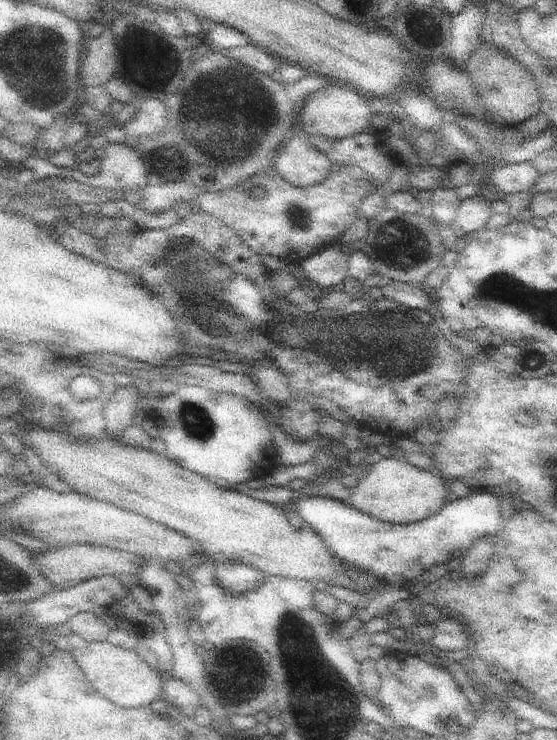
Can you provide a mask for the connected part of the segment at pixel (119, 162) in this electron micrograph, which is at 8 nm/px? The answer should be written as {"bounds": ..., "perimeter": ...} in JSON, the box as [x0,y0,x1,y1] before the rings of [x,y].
{"bounds":[78,139,148,192],"perimeter":[[[112,139],[105,148],[105,155],[101,160],[100,174],[89,177],[83,173],[78,178],[81,183],[94,188],[116,190],[140,190],[142,192],[148,184],[148,170],[142,157],[124,144],[124,139]]]}

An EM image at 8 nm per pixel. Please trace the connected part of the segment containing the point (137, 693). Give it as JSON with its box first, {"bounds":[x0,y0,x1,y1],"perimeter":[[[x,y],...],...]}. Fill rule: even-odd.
{"bounds":[67,634,165,708],"perimeter":[[[70,634],[67,638],[72,646],[70,650],[72,656],[80,664],[88,682],[110,702],[118,706],[126,706],[126,708],[146,706],[146,704],[156,702],[164,694],[165,676],[163,673],[148,666],[134,650],[124,650],[122,646],[112,645],[107,640],[90,642],[80,635]],[[84,658],[88,658],[88,662],[94,662],[94,664],[86,664]]]}

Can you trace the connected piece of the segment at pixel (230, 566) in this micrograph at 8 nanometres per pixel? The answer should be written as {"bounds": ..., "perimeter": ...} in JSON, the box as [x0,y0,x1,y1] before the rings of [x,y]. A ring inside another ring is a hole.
{"bounds":[216,559,264,594],"perimeter":[[[216,559],[216,580],[234,594],[250,592],[264,584],[264,573],[238,560]]]}

